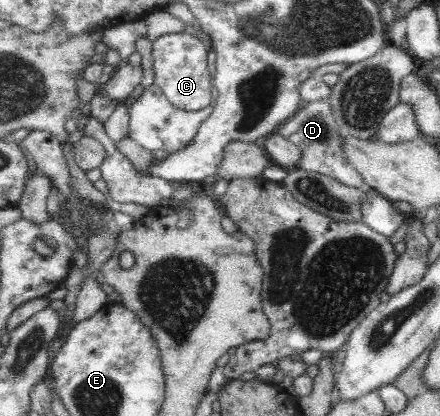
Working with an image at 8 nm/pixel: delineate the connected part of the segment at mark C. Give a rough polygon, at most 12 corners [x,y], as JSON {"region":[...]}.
{"region":[[185,31],[153,41],[155,84],[173,107],[210,106],[207,51]]}

